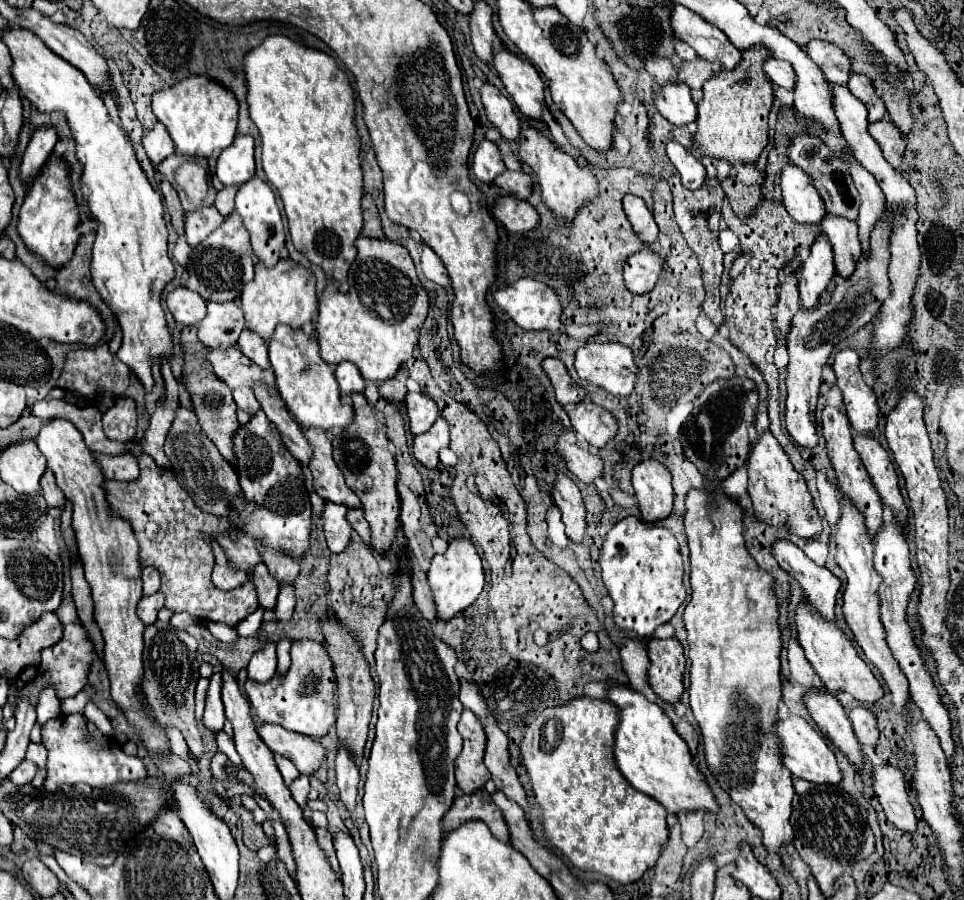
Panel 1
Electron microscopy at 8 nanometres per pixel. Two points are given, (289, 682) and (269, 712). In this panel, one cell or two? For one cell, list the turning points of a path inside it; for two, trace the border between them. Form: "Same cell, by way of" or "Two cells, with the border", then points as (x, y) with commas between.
Same cell, by way of (289, 705), (278, 704)

